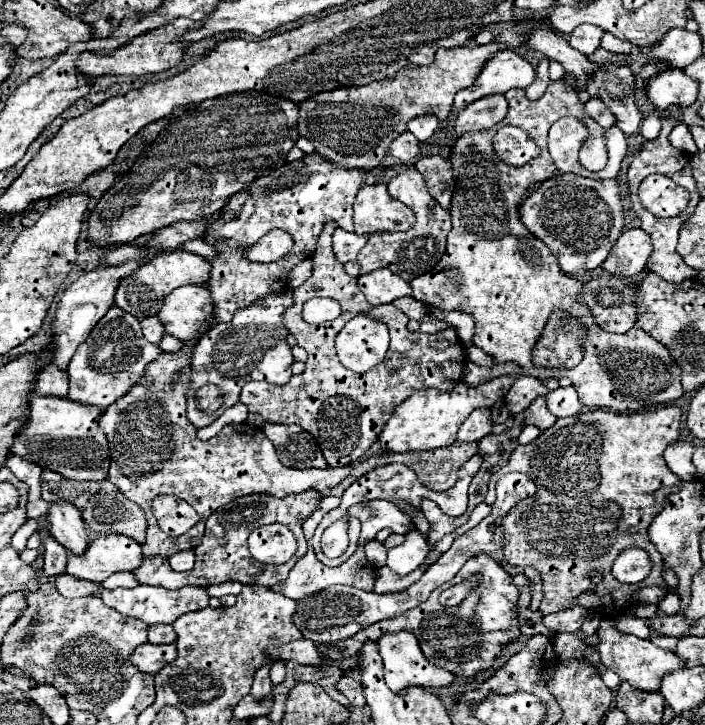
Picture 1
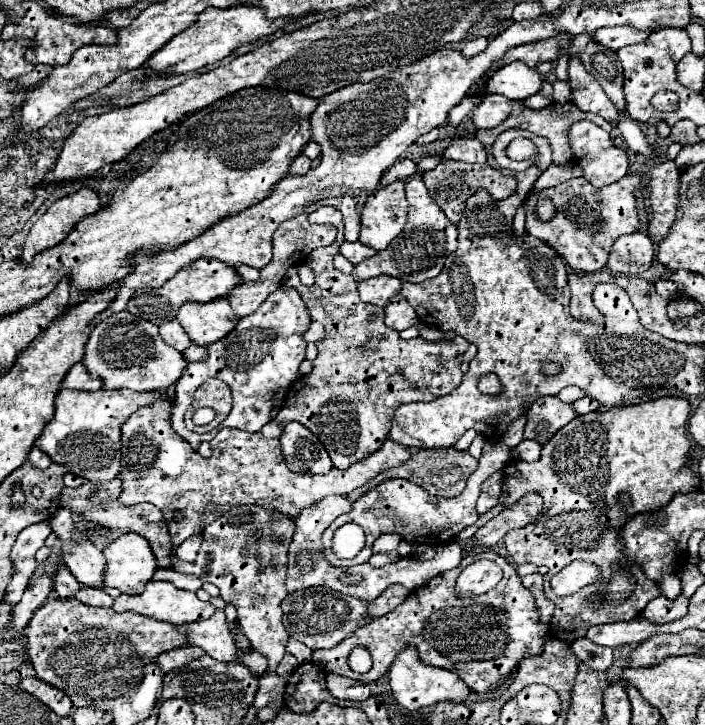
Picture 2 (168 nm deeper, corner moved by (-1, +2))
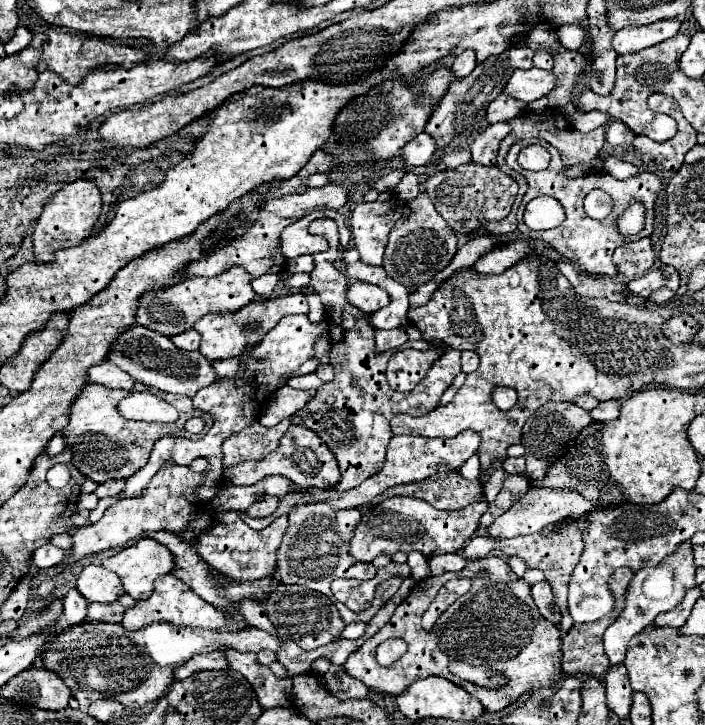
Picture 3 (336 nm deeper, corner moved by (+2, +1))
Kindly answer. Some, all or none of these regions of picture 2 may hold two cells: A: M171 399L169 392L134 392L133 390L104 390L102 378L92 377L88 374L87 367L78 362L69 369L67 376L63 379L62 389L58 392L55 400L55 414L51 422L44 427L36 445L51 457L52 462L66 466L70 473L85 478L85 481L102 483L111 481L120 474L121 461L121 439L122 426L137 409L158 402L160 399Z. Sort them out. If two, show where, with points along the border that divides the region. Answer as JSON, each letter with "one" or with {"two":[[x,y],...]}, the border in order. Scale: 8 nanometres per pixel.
{"A":{"two":[[62,387],[84,390],[102,389]]}}

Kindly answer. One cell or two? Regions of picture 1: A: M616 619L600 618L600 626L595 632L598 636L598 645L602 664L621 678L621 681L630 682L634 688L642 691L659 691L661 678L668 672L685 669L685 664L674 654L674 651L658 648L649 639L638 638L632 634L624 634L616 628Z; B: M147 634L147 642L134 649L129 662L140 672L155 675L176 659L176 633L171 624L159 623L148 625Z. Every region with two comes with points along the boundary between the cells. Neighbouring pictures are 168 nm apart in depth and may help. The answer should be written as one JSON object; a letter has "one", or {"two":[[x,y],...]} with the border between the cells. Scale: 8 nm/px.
{"A":"one","B":{"two":[[147,642],[156,644],[174,643]]}}

